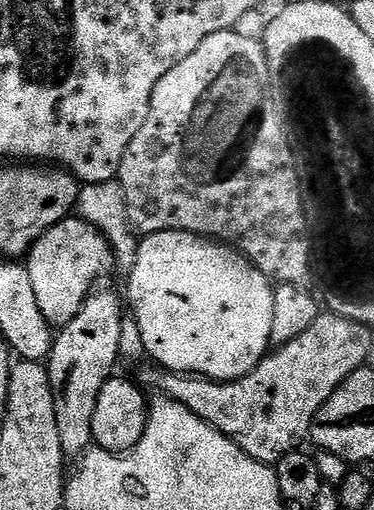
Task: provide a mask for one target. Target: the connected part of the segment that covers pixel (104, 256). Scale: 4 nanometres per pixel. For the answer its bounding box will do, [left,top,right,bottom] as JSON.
[26,217,114,329]

